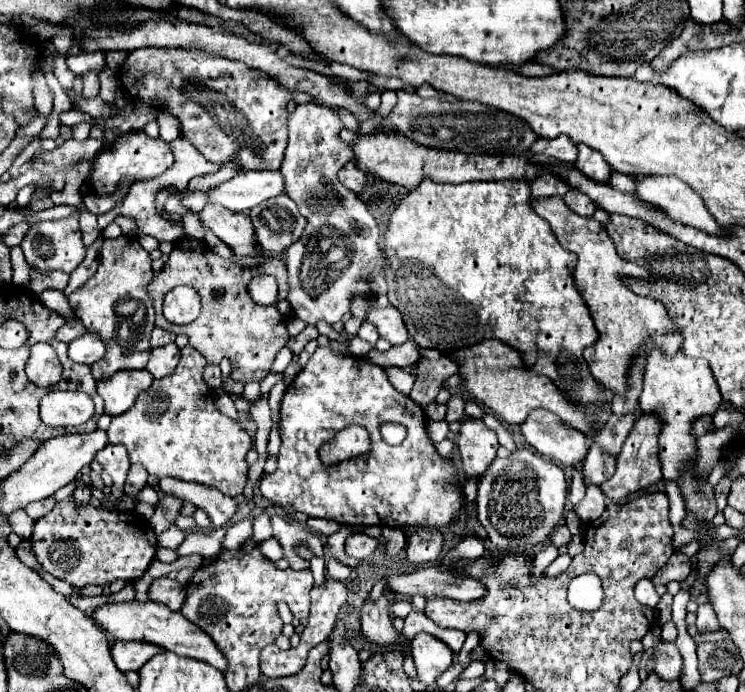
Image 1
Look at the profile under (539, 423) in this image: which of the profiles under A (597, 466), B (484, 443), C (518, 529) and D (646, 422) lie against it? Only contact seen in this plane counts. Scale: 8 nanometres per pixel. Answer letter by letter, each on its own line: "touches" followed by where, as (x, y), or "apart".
A: touches (584, 457)
B: apart
C: touches (545, 458)
D: apart

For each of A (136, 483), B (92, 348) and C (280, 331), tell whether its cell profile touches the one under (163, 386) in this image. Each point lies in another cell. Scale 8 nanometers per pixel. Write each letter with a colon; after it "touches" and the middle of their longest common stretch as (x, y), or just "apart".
A: touches (129, 468)
B: apart
C: touches (197, 350)

